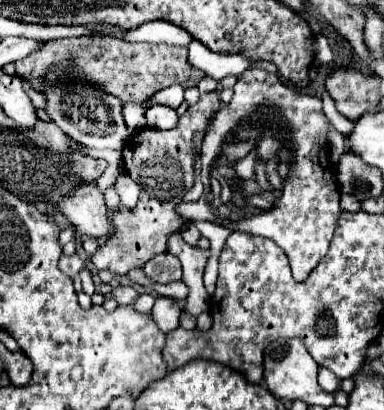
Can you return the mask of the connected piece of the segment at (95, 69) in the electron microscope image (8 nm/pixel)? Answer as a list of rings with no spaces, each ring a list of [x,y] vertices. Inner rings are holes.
[[[94,36],[94,38],[64,38],[50,40],[38,54],[30,54],[24,60],[16,62],[16,74],[30,82],[36,92],[44,92],[44,80],[48,76],[58,76],[60,80],[88,82],[94,88],[116,96],[120,102],[144,102],[150,94],[180,84],[184,88],[196,86],[206,74],[194,68],[188,58],[188,50],[182,46],[168,44],[130,44],[112,36]],[[64,58],[72,58],[74,64],[60,70]]]

